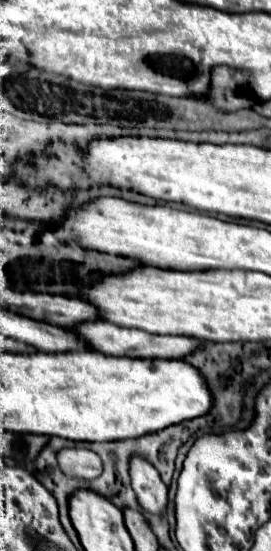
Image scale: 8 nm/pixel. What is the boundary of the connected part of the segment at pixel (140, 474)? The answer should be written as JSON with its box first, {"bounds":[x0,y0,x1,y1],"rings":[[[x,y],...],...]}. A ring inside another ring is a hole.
{"bounds":[131,458,167,516],"rings":[[[131,458],[131,486],[137,494],[139,506],[155,516],[165,516],[167,510],[167,486],[159,472],[145,458]]]}

